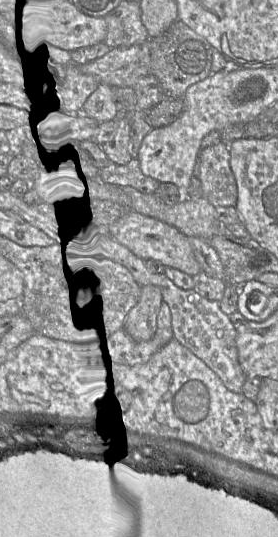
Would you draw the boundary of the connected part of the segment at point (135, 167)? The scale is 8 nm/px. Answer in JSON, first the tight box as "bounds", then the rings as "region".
{"bounds":[97,159,160,194],"region":[[[131,159],[125,165],[110,163],[97,170],[98,181],[117,186],[130,186],[144,194],[153,194],[160,184],[141,172],[137,159]]]}

